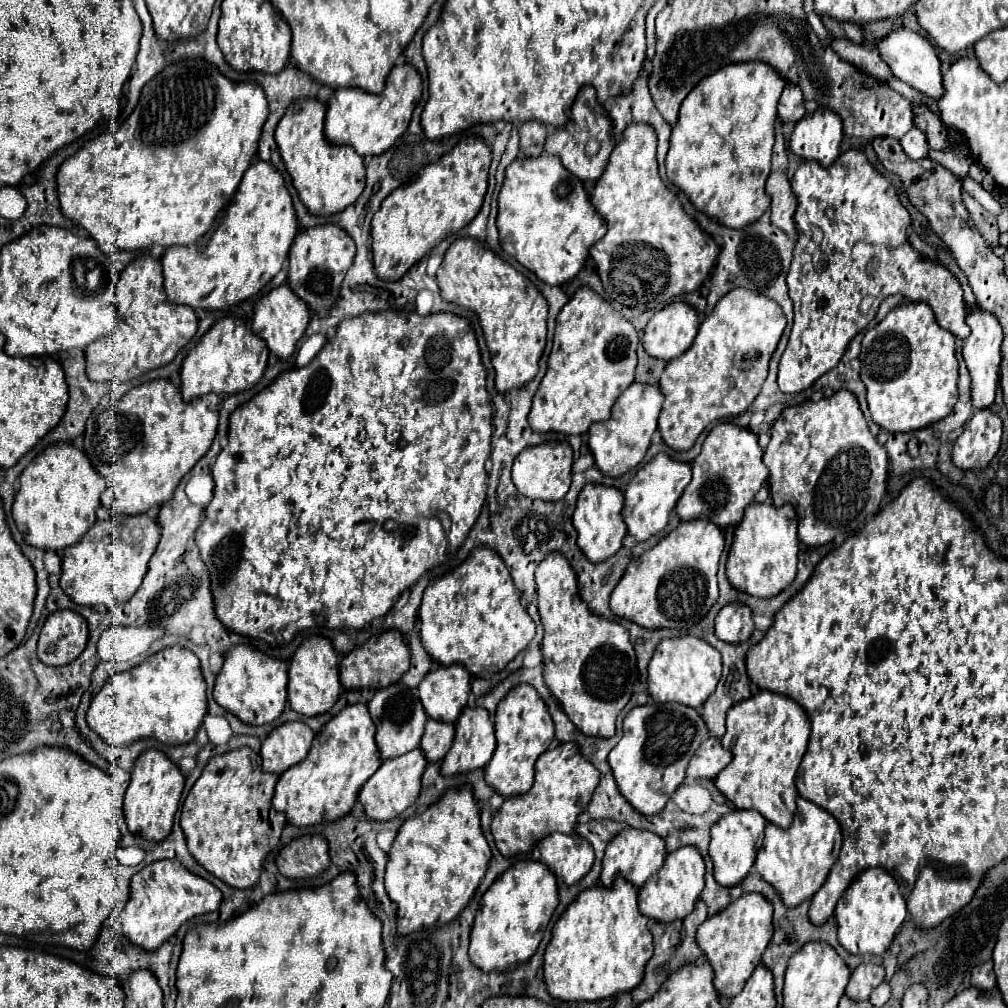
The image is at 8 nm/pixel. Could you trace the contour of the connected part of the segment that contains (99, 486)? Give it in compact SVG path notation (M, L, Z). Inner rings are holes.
M66 441L54 443L22 471L20 489L12 507L14 523L28 545L62 551L66 545L74 545L74 541L94 525L104 489L104 477L90 465L84 451Z

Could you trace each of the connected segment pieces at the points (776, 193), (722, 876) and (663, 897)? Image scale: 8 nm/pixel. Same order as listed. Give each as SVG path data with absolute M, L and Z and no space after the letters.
M772 171L768 181L766 181L766 193L772 197L770 205L770 221L782 229L788 237L796 239L796 223L794 223L794 213L796 213L796 197L792 193L790 181L786 173L782 171Z
M730 811L720 821L712 825L712 841L710 841L710 857L714 861L714 879L722 887L738 885L752 869L758 849L762 847L766 819L758 811Z
M680 847L672 853L668 853L662 869L646 881L646 885L638 891L638 907L640 911L656 921L668 923L676 919L684 919L694 911L694 903L698 901L702 889L704 889L704 873L706 865L696 847Z

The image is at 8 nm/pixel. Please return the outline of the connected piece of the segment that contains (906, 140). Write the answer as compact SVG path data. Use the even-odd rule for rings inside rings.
M914 129L914 133L906 133L906 137L902 137L900 145L906 151L906 155L912 157L914 161L920 161L920 159L926 159L928 157L926 133L920 131L920 129Z

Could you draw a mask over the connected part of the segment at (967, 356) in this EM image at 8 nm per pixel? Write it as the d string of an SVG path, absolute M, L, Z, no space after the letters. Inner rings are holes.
M980 309L970 311L968 313L968 325L970 325L970 335L968 339L964 339L964 347L962 347L962 357L966 363L966 369L970 373L972 379L972 407L980 409L988 409L994 403L996 397L996 389L998 389L998 381L1000 381L1000 365L1002 365L1002 329L1000 325L994 321L994 317L990 317L990 313L980 313Z

